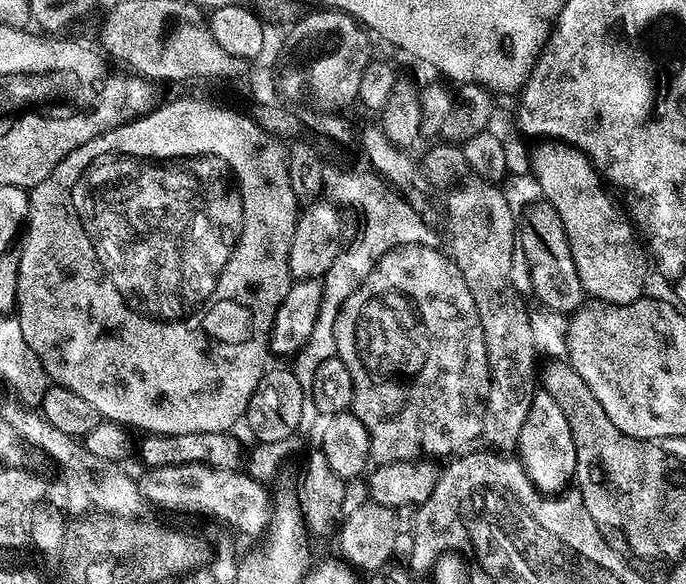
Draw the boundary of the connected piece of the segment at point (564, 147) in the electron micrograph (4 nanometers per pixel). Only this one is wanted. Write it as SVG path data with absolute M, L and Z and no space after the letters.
M540 142L531 153L531 175L540 183L539 195L558 210L566 238L570 242L570 254L578 270L585 293L601 304L629 304L645 295L648 273L648 254L641 237L631 219L608 197L609 189L602 183L602 177L588 157L569 144Z

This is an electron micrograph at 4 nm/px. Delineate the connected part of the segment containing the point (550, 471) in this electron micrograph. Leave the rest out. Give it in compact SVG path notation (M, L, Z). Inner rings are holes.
M537 390L533 394L530 414L526 414L526 422L522 422L522 434L516 447L521 466L539 492L559 494L573 483L576 475L574 438L570 438L566 414L562 414L562 408L554 402L554 398L550 398L548 392Z

